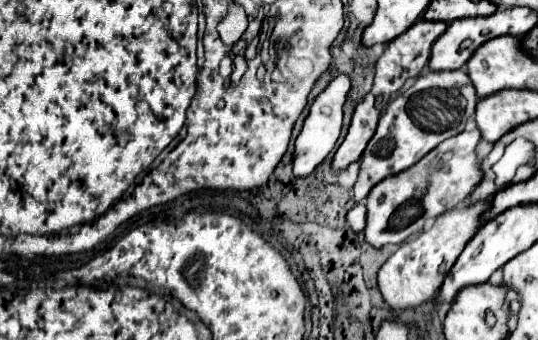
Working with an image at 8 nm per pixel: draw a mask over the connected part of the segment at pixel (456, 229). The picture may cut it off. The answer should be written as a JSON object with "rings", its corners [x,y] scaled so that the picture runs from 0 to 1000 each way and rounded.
{"rings":[[[881,600],[855,618],[844,618],[836,629],[822,629],[807,647],[807,659],[781,682],[773,706],[743,718],[736,747],[729,747],[714,782],[703,800],[703,847],[710,859],[714,888],[729,912],[755,912],[770,906],[814,859],[822,841],[833,794],[862,735],[866,712],[885,688],[885,676],[896,665],[892,629],[903,618],[903,600]]]}

